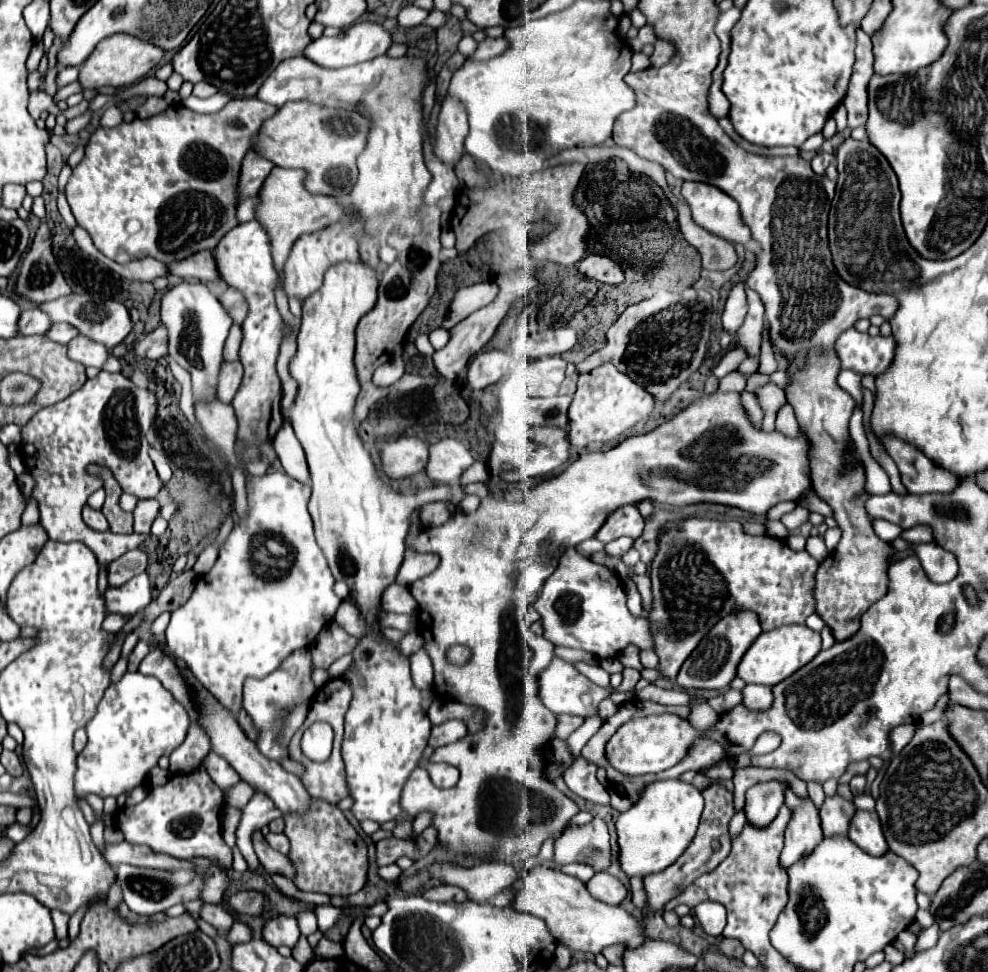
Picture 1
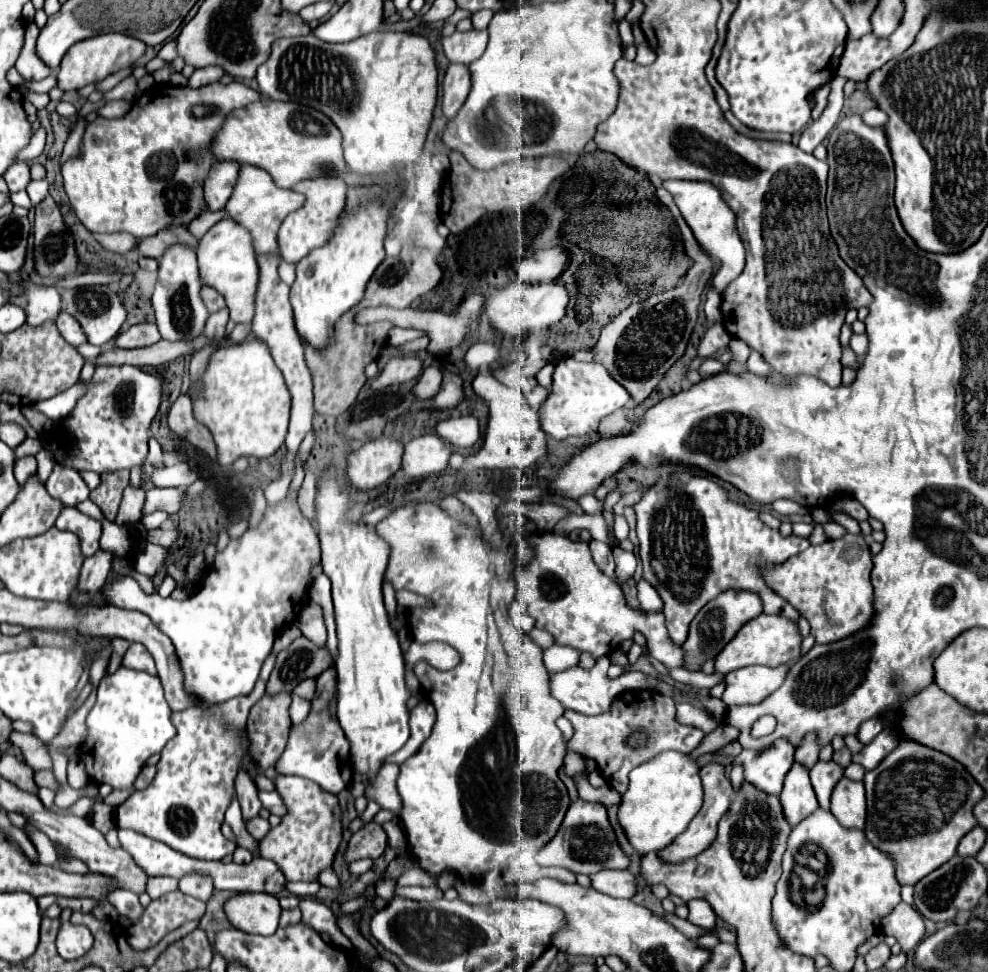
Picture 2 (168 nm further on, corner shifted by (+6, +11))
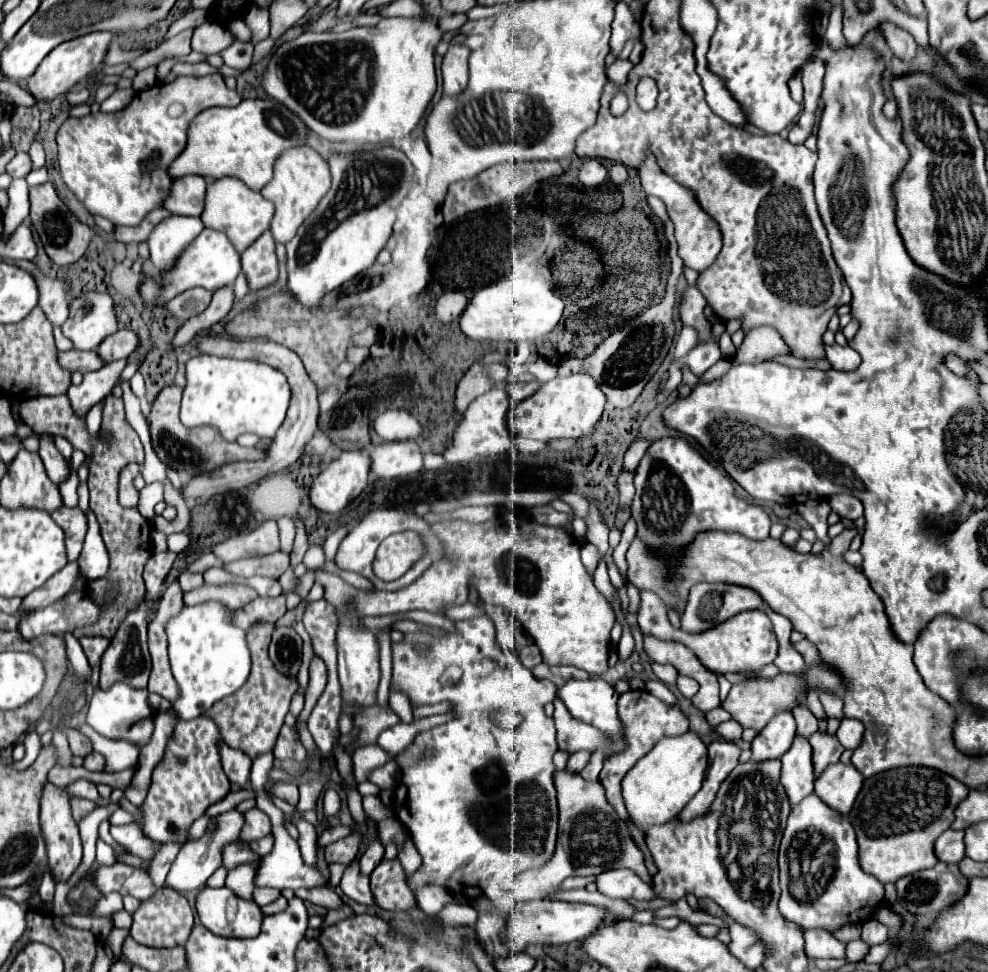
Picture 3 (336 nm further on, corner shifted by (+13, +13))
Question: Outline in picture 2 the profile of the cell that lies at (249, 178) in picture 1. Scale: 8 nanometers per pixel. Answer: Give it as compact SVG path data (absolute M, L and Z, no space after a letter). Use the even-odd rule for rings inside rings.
M222 161L214 163L204 181L204 203L208 211L220 211L232 195L232 187L238 179L238 163Z

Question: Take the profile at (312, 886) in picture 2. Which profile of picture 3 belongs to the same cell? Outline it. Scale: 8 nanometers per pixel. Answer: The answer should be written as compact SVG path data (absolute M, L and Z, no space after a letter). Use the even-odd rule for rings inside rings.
M313 887L313 889L299 889L295 893L299 899L303 901L311 901L311 903L317 903L317 905L323 905L327 909L337 909L343 905L341 897L329 889L329 887Z

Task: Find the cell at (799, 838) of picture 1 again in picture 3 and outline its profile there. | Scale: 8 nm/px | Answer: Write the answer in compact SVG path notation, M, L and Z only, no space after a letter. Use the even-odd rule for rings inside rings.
M795 737L789 753L781 757L781 785L789 797L791 805L797 805L809 793L813 793L813 763L811 745L803 737Z

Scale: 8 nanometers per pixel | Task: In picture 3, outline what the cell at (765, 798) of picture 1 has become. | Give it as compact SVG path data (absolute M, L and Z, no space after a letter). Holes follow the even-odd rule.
M779 713L769 725L751 741L751 759L769 761L779 759L789 751L795 737L795 721L791 713Z

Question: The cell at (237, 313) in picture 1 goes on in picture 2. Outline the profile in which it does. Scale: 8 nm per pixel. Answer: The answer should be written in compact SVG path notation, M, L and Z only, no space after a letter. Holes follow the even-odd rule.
M202 287L200 289L200 297L202 297L202 301L204 301L204 305L206 305L206 309L210 313L216 313L216 311L220 311L226 305L224 297L216 289L212 289L212 287Z

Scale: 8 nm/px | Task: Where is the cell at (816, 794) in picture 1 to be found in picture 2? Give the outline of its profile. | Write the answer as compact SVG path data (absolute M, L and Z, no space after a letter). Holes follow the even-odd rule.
M808 733L804 737L804 741L796 749L796 761L812 767L816 763L816 759L818 759L818 753L820 753L820 745L818 745L816 735L814 733Z

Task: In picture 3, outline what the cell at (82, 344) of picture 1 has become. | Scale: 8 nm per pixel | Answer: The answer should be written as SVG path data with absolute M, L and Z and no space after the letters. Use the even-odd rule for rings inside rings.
M9 261L25 271L29 271L39 285L39 307L43 309L43 313L47 315L47 319L51 321L53 327L61 327L67 317L69 317L69 309L67 309L67 285L63 281L55 281L45 277L31 261Z

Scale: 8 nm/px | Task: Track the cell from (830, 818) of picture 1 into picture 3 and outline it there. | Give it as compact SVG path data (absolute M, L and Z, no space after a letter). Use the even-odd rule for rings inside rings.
M813 733L809 737L809 743L813 747L813 771L815 777L819 777L821 771L827 769L827 765L839 761L843 753L843 745L837 741L837 737L831 737L827 733Z

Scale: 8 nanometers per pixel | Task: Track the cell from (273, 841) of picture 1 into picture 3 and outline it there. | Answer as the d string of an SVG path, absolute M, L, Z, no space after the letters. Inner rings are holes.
M227 811L219 817L213 819L213 823L209 825L207 833L201 837L201 839L195 839L195 841L189 841L189 845L183 845L179 855L175 857L173 865L171 865L171 871L167 875L167 881L165 885L167 887L173 887L175 891L179 893L185 893L185 891L195 891L195 889L201 889L205 887L207 879L213 875L213 871L221 865L221 847L229 841L235 841L239 839L239 833L245 825L245 817L243 813L239 811Z

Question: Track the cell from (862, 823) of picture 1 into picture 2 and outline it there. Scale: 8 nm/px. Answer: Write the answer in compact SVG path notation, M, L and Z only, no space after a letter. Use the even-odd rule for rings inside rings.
M842 777L830 797L830 811L844 827L864 829L866 815L866 797L864 783Z

